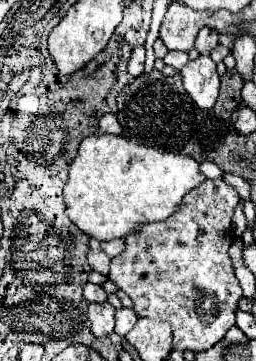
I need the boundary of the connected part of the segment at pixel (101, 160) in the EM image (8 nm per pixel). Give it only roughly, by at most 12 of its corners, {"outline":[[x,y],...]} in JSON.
{"outline":[[92,134],[66,216],[114,240],[166,220],[206,180],[190,156]]}

